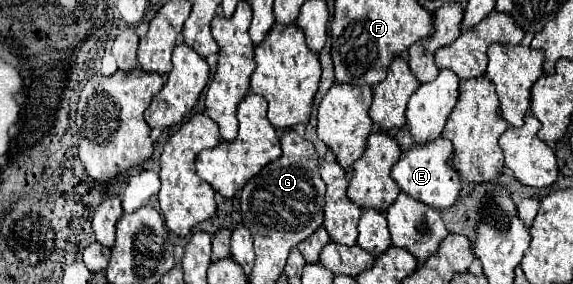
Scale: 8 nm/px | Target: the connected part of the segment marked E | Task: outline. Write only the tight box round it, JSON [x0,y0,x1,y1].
[391,140,461,208]

